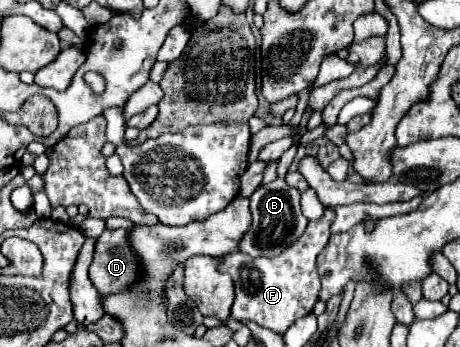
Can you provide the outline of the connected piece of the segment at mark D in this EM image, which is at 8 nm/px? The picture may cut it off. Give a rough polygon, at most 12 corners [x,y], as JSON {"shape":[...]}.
{"shape":[[125,229],[97,239],[89,277],[101,295],[129,291],[145,271]]}

